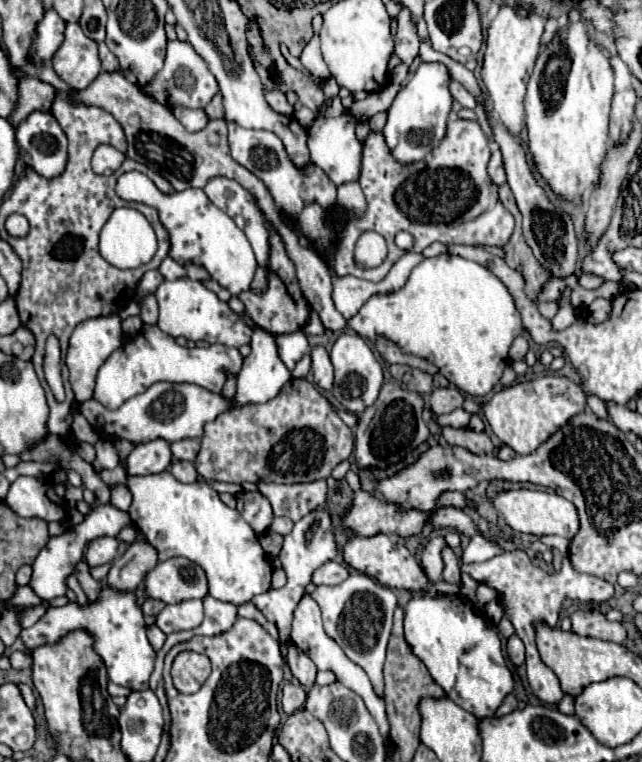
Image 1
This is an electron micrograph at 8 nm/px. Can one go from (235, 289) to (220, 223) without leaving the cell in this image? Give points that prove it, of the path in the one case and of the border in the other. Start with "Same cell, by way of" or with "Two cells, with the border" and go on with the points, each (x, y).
Same cell, by way of (229, 268)

